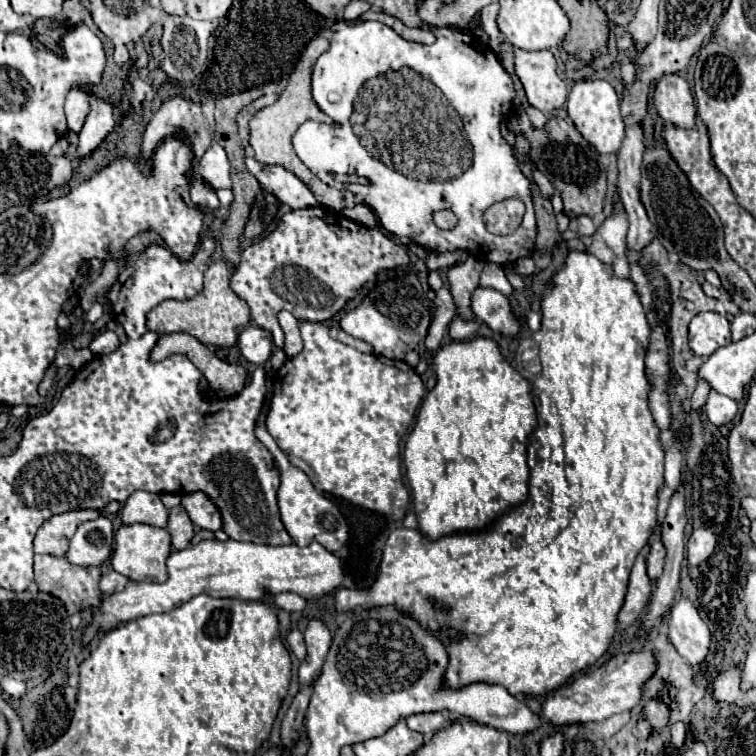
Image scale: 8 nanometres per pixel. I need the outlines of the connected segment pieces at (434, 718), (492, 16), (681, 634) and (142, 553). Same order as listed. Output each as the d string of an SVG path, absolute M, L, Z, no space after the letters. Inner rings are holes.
M419 713L419 715L411 715L407 717L407 725L413 731L423 733L425 737L433 735L435 731L443 729L447 725L447 713Z
M491 3L491 5L487 5L487 7L481 9L481 23L483 23L485 31L487 31L489 37L491 37L491 39L489 39L489 47L491 47L493 51L499 51L499 39L501 39L501 33L499 33L497 23L495 23L497 11L499 11L499 3Z
M681 599L671 609L669 641L691 667L701 665L709 655L711 633L689 599Z
M123 525L115 533L115 549L111 555L111 567L133 579L133 581L149 581L149 583L163 583L167 579L165 561L175 549L171 547L171 535L167 529L157 529L151 525Z

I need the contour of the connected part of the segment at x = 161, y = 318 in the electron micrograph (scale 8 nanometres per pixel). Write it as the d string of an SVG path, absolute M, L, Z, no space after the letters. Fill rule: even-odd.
M213 261L205 271L203 291L187 301L163 301L147 313L147 329L155 333L189 333L203 345L231 347L237 343L239 333L249 325L249 307L229 287L229 269L225 261Z

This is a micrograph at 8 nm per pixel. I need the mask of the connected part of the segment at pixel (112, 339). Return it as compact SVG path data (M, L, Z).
M103 331L103 333L99 333L99 335L91 341L91 345L89 345L89 349L91 349L95 355L113 353L117 347L119 347L119 339L117 339L117 335L115 335L113 331Z

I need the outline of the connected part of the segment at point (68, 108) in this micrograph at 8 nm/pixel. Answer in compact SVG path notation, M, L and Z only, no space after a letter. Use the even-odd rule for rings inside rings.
M73 89L69 95L67 95L67 101L65 101L65 115L67 115L67 125L71 131L79 133L83 123L85 123L85 117L89 115L91 107L89 107L89 95L81 89Z

